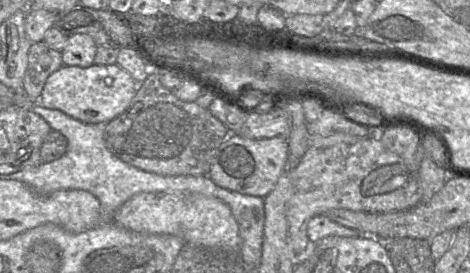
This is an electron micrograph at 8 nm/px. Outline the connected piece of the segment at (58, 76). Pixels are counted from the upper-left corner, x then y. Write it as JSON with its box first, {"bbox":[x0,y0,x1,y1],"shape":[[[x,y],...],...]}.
{"bbox":[39,64,138,124],"shape":[[[118,64],[82,68],[63,65],[47,78],[39,103],[56,109],[87,124],[109,122],[120,116],[130,106],[138,90],[132,75]]]}

